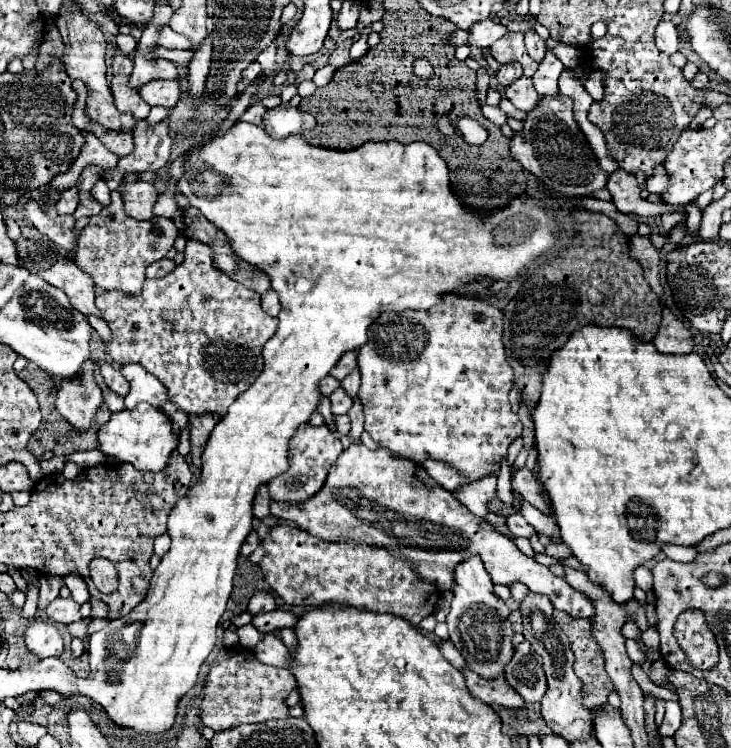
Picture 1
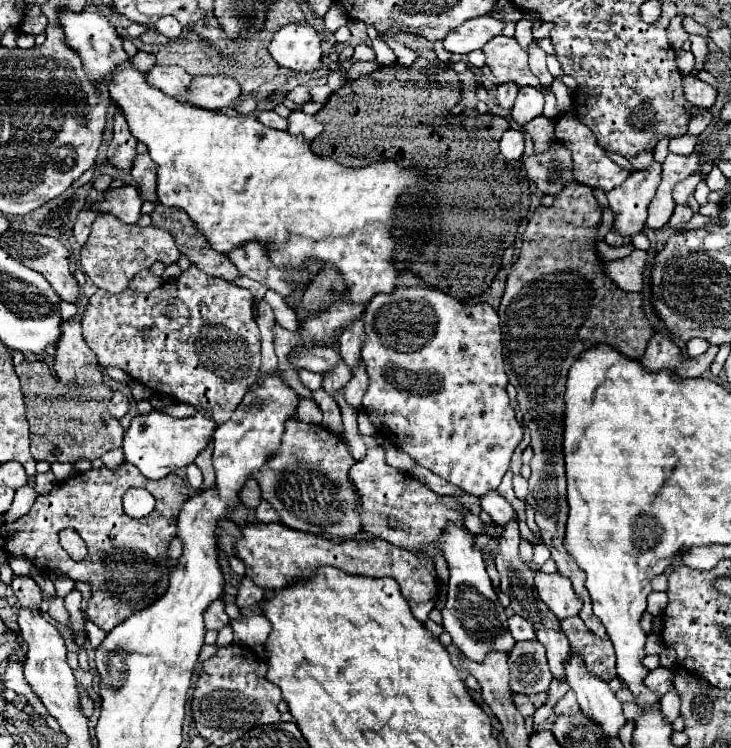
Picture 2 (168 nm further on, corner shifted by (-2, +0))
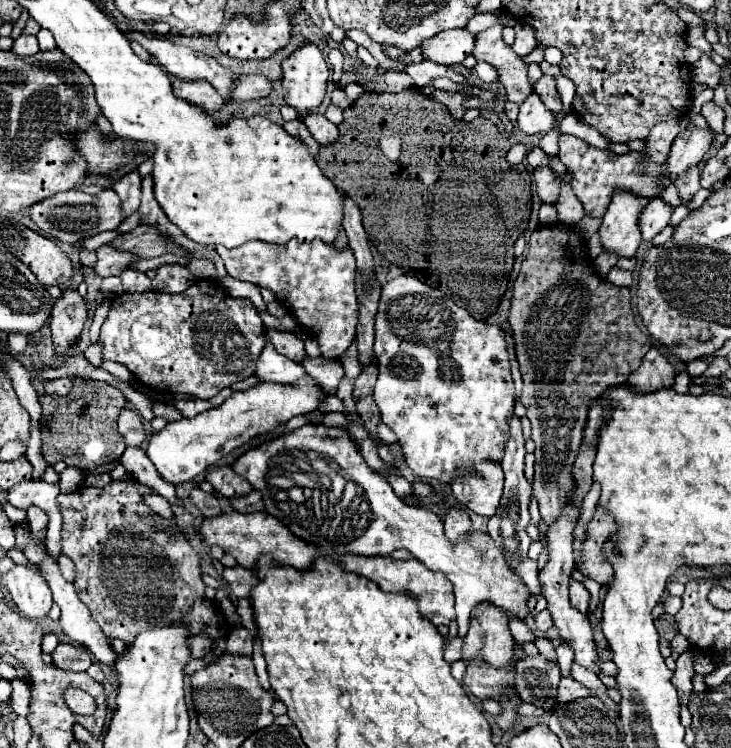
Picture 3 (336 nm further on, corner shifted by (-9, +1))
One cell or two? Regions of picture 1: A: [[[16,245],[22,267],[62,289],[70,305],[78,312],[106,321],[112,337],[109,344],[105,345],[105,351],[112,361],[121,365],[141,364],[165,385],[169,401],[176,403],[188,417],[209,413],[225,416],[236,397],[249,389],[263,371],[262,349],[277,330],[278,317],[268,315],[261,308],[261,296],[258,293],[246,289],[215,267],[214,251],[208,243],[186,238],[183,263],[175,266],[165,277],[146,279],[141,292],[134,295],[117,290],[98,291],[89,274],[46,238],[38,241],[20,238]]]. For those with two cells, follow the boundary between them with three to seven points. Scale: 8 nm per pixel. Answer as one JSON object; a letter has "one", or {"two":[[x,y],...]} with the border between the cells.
{"A":{"two":[[97,290],[94,304],[102,317]]}}

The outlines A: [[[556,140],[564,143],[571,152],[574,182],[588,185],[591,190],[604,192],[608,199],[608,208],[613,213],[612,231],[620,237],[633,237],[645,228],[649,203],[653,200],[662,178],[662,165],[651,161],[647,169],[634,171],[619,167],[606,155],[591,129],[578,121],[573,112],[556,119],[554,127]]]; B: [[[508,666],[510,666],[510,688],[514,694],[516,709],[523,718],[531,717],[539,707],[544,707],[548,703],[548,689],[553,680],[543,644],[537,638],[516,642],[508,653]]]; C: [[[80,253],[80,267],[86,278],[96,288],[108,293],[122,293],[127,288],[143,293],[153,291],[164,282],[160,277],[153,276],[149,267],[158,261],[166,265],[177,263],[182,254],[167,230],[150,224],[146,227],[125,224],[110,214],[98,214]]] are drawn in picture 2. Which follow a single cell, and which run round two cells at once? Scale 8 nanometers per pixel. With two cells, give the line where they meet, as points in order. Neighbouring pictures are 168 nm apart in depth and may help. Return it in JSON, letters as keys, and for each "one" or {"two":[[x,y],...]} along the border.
{"A":{"two":[[632,171],[620,184],[617,184],[605,193]]},"B":{"two":[[547,691],[543,690],[530,695],[514,694]]},"C":{"two":[[148,270],[143,269],[137,272],[129,280],[128,287]]}}

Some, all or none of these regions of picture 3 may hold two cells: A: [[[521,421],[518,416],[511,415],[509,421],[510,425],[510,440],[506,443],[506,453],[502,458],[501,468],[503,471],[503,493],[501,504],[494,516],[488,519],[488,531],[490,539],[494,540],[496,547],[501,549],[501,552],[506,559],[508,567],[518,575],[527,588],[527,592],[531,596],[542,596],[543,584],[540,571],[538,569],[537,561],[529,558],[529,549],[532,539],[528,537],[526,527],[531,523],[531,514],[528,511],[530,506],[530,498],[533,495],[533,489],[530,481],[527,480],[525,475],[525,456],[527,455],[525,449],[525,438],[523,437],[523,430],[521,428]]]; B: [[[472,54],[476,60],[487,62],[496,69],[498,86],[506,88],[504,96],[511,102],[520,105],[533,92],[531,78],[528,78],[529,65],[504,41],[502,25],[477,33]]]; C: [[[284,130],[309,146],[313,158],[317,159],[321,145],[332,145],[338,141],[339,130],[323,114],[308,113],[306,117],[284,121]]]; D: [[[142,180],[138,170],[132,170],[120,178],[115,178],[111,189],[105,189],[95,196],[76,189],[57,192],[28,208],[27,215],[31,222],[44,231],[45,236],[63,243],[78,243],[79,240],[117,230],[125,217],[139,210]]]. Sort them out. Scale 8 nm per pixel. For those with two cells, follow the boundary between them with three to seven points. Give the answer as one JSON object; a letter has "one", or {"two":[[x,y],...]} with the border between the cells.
{"A":"one","B":"one","C":{"two":[[302,118],[302,123],[309,131],[311,137],[320,145]]},"D":{"two":[[111,188],[121,200],[125,216]]}}

